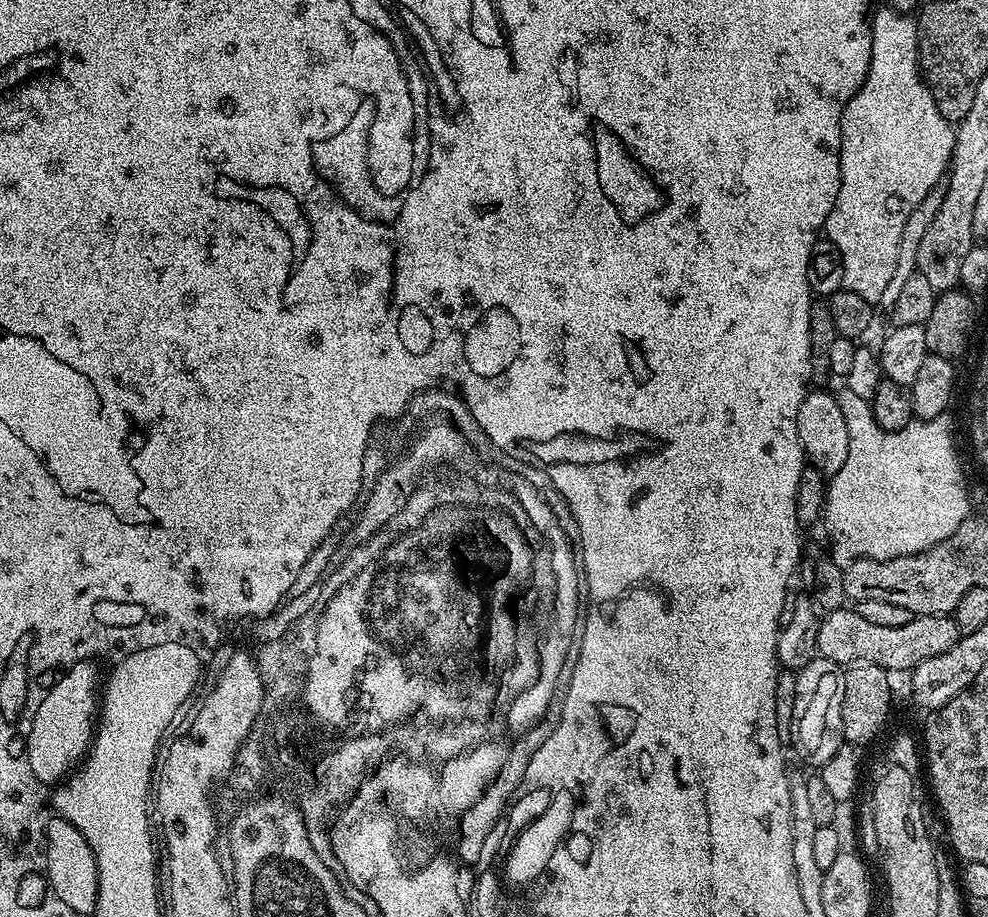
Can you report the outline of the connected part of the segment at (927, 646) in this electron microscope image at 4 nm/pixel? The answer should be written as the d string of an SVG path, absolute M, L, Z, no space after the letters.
M851 607L837 608L827 613L820 621L817 653L825 660L833 660L841 666L853 664L876 664L879 668L895 674L905 668L911 670L918 662L926 658L934 658L934 654L942 654L954 646L962 633L951 615L913 616L906 626L874 626L866 622Z

